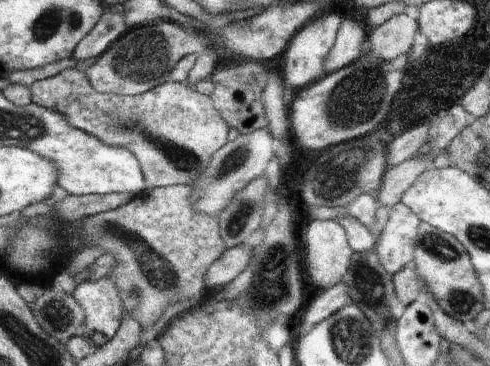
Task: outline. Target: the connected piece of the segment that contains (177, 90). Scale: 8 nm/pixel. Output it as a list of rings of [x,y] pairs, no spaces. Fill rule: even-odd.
[[[66,69],[53,77],[36,81],[28,90],[35,105],[61,114],[72,128],[88,133],[109,147],[125,148],[131,152],[152,187],[190,186],[209,165],[211,156],[228,142],[228,125],[213,107],[211,98],[197,93],[184,83],[166,82],[141,95],[118,96],[97,93],[83,71]]]

